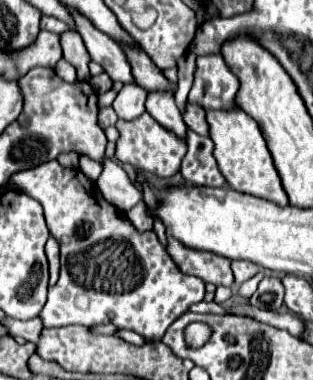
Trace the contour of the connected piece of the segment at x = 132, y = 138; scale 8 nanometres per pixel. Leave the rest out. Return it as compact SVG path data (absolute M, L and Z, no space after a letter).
M142 113L140 117L136 117L132 121L118 119L116 129L120 133L120 137L116 141L116 159L120 163L130 163L132 167L136 167L140 171L156 173L158 177L172 177L174 173L178 173L182 157L186 155L186 141L172 135L172 131L168 131L160 123L156 123L156 119L152 119L150 113Z

